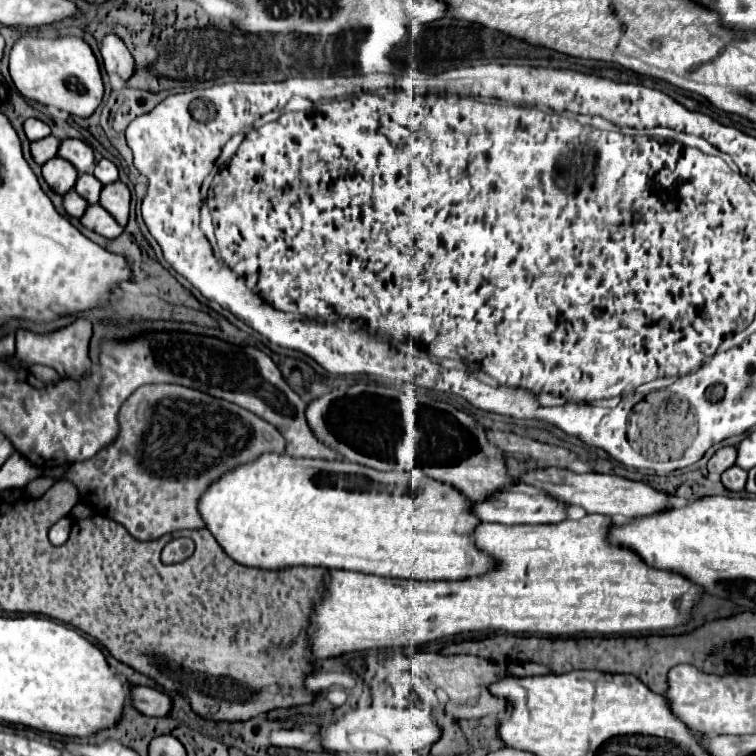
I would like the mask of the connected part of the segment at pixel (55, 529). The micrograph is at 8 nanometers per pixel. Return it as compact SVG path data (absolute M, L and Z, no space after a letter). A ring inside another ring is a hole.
M64 517L64 519L60 519L58 523L54 523L54 525L52 525L52 529L50 529L51 543L53 545L61 545L55 543L62 542L62 539L65 539L66 541L68 539L68 535L70 535L70 527L72 527L72 519L70 519L70 517Z

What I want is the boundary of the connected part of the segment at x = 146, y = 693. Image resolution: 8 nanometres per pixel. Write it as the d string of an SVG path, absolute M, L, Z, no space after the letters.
M134 687L128 697L140 713L150 717L166 717L172 711L172 699L164 691L156 691L150 687Z

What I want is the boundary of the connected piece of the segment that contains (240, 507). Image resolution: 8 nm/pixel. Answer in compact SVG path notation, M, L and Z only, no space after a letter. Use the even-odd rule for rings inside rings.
M264 453L258 457L258 461L240 465L220 477L216 483L208 487L208 491L202 495L198 503L200 515L206 521L208 531L214 535L218 545L232 557L238 559L238 563L248 565L248 567L260 567L260 569L278 569L282 567L326 567L326 569L344 569L344 571L358 571L358 573L374 573L380 577L402 577L402 579L416 579L416 581L458 581L458 579L470 579L484 575L494 569L496 561L490 559L484 551L480 551L474 545L472 533L478 523L482 523L474 513L472 513L472 501L466 499L456 487L450 487L448 483L438 483L436 479L422 479L416 487L410 483L406 477L398 477L398 473L382 473L374 471L370 467L362 467L358 463L348 463L348 461L324 461L324 459L296 459L290 455L276 455L276 453Z

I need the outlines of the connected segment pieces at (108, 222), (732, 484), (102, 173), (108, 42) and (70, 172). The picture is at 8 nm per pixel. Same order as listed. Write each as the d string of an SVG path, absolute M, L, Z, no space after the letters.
M98 203L90 205L86 209L86 213L82 215L80 223L86 229L90 229L90 231L94 231L98 235L104 235L108 239L114 239L114 237L118 237L122 233L122 227L116 223L116 219L108 211L104 211Z
M730 467L722 473L722 483L728 491L744 491L744 483L746 483L746 471L740 467Z
M102 159L96 165L96 169L94 169L94 177L98 177L98 181L102 181L104 185L108 185L108 183L118 181L118 169L116 169L116 165L112 161Z
M116 35L104 37L100 53L104 59L104 69L108 73L120 75L122 81L128 81L134 75L134 57Z
M54 157L42 165L42 177L56 193L64 195L74 187L78 179L78 171L74 171L72 163L66 163L64 159Z

